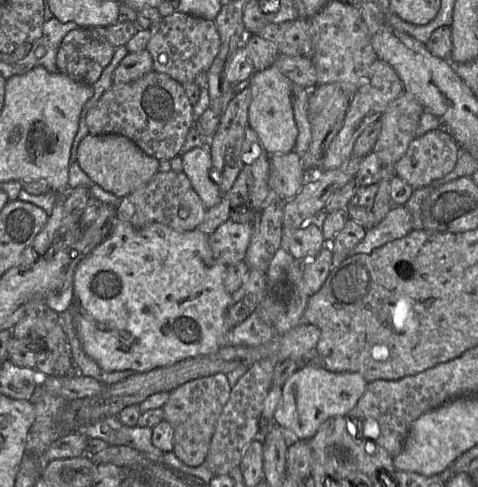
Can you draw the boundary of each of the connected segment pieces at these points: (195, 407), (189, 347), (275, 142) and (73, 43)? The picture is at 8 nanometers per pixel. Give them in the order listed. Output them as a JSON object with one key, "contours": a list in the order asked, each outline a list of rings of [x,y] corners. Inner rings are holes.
{"contours":[[[[216,373],[190,380],[170,392],[162,407],[164,420],[168,421],[173,429],[173,452],[186,465],[196,467],[205,461],[231,388],[227,375]]],[[[116,217],[110,234],[79,262],[70,309],[83,351],[102,370],[148,372],[231,345],[225,323],[232,299],[224,286],[228,266],[214,257],[208,238],[197,229],[181,232],[162,223],[136,228]]],[[[274,65],[266,70],[256,71],[250,78],[252,101],[249,108],[249,125],[270,155],[287,154],[295,149],[298,127],[291,98],[292,86],[291,80]]],[[[79,27],[73,29],[64,37],[59,47],[56,58],[58,73],[77,83],[92,86],[111,62],[115,51],[116,47],[107,38],[106,27]]]]}

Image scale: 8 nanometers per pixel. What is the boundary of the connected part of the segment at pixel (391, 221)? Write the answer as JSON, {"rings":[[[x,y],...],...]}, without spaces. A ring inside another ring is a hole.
{"rings":[[[393,206],[386,217],[375,227],[366,231],[364,239],[352,251],[368,254],[391,241],[400,239],[414,230],[413,217],[405,206]]]}

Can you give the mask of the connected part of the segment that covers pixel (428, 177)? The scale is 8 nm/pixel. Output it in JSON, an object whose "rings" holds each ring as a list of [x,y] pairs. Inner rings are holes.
{"rings":[[[444,128],[416,136],[396,164],[395,175],[415,190],[427,187],[454,169],[459,148]]]}

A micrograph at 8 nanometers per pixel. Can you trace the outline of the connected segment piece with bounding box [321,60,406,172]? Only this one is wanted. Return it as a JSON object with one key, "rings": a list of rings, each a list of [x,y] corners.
{"rings":[[[376,60],[371,66],[367,81],[353,94],[343,126],[331,142],[321,162],[321,172],[339,168],[353,153],[359,136],[378,121],[389,105],[404,93],[405,87],[396,71],[386,62]]]}

